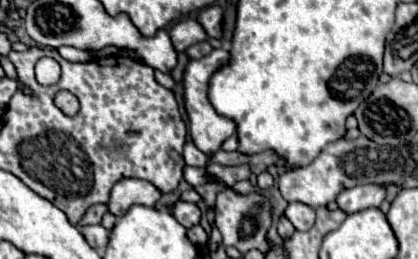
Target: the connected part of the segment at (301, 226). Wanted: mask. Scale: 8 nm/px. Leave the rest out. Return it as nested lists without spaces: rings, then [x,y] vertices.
[[[290,203],[284,211],[284,215],[290,219],[290,223],[298,229],[298,231],[308,231],[314,221],[316,221],[316,213],[312,207],[304,205],[304,203]]]

